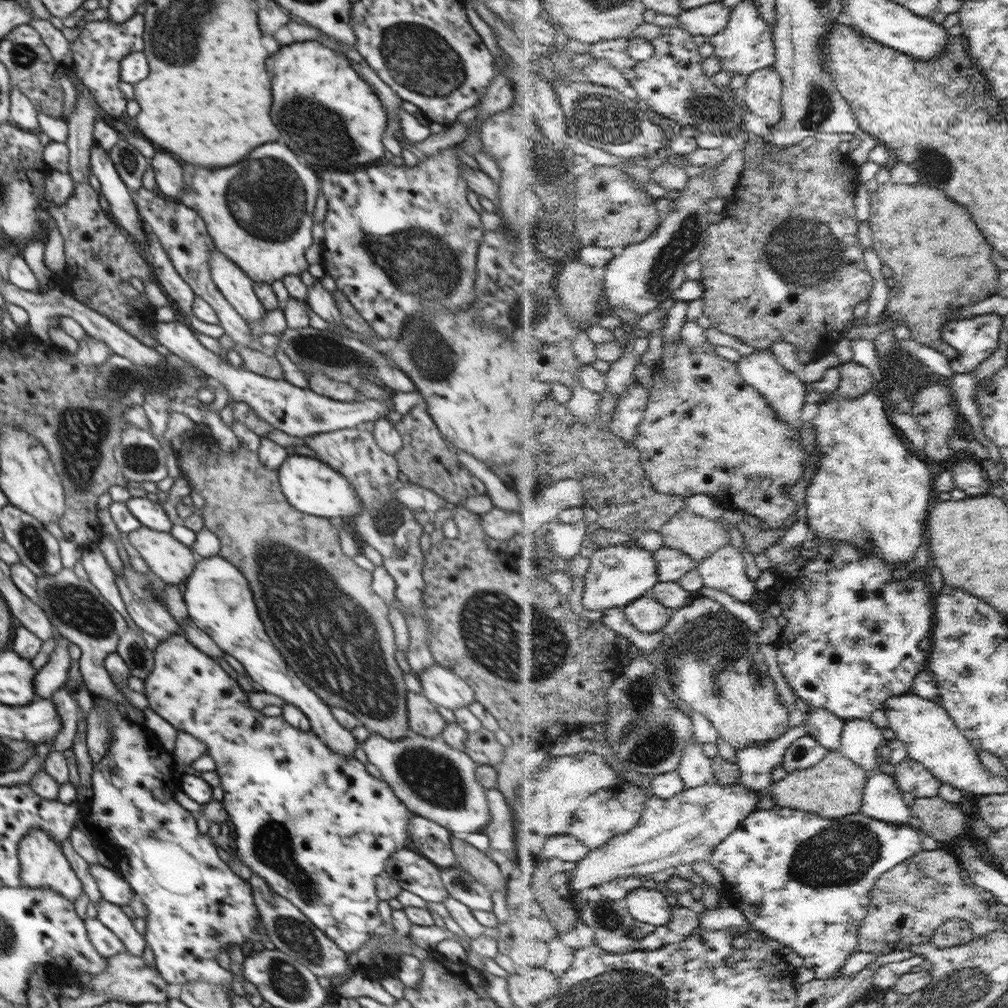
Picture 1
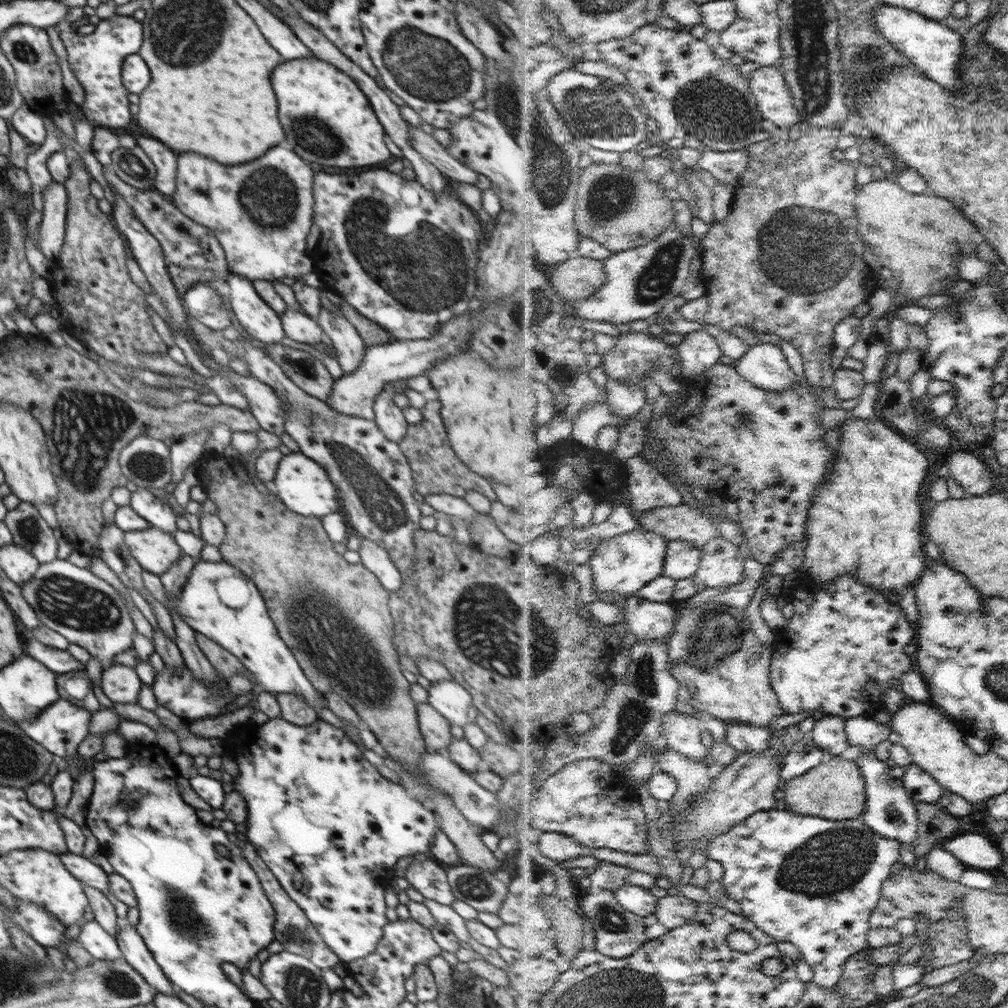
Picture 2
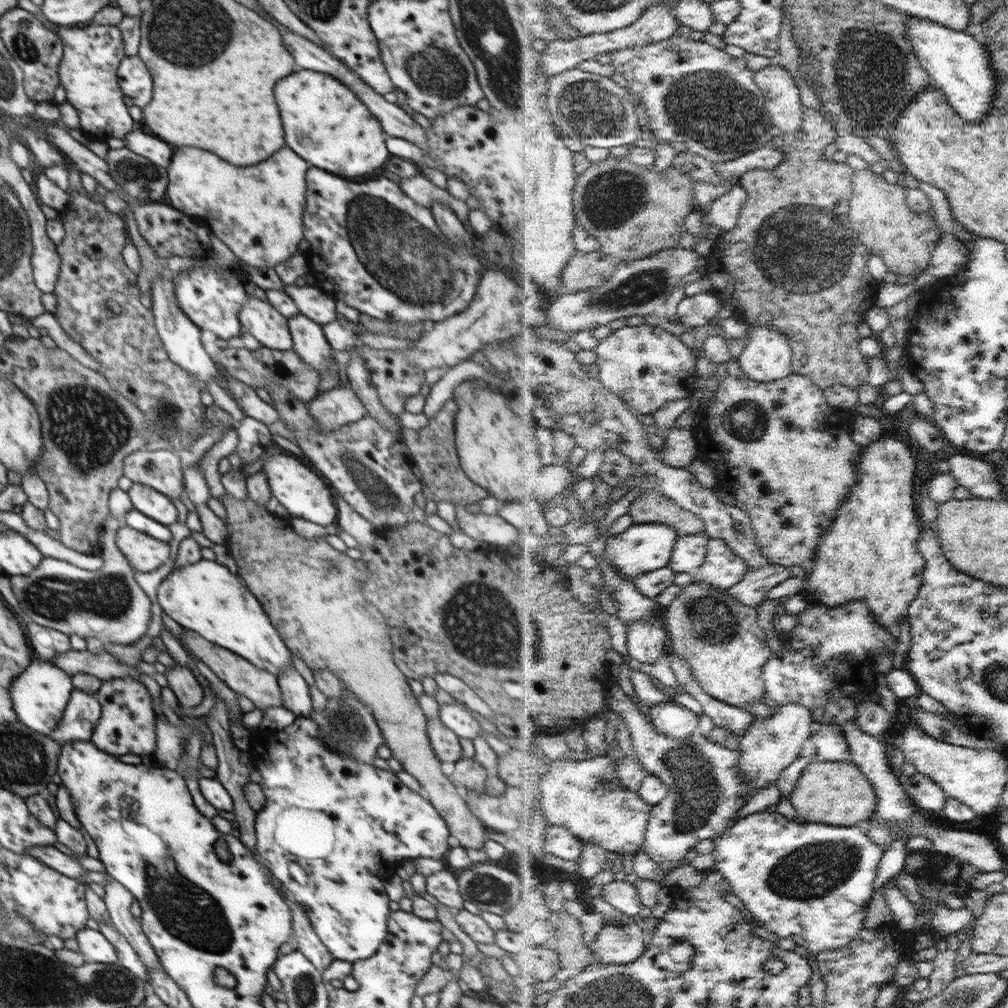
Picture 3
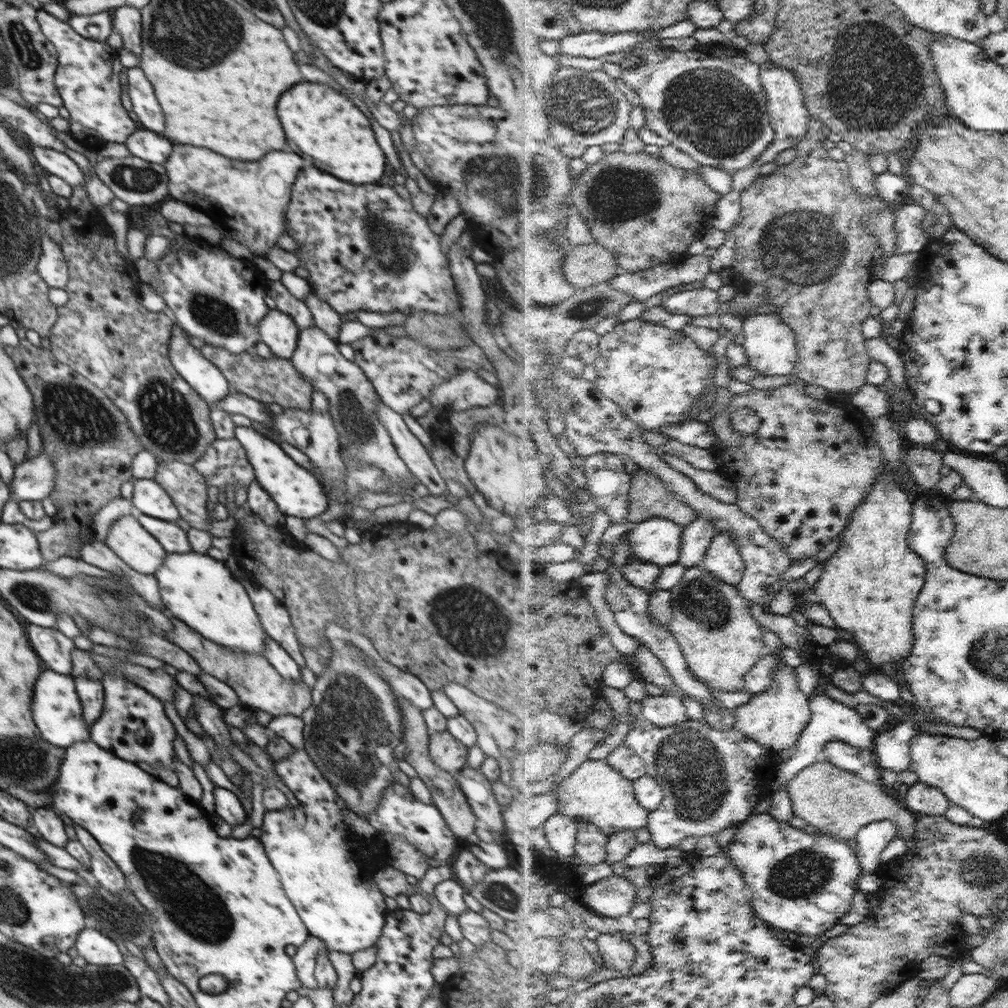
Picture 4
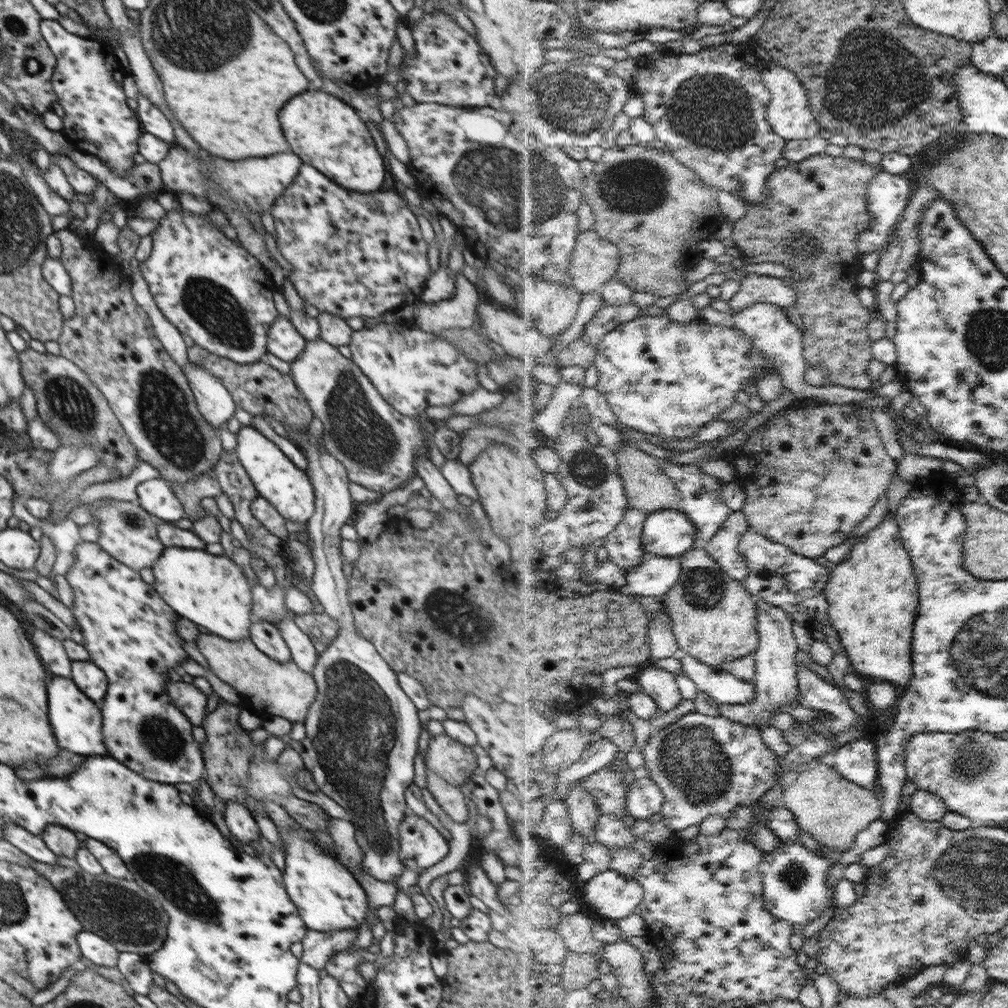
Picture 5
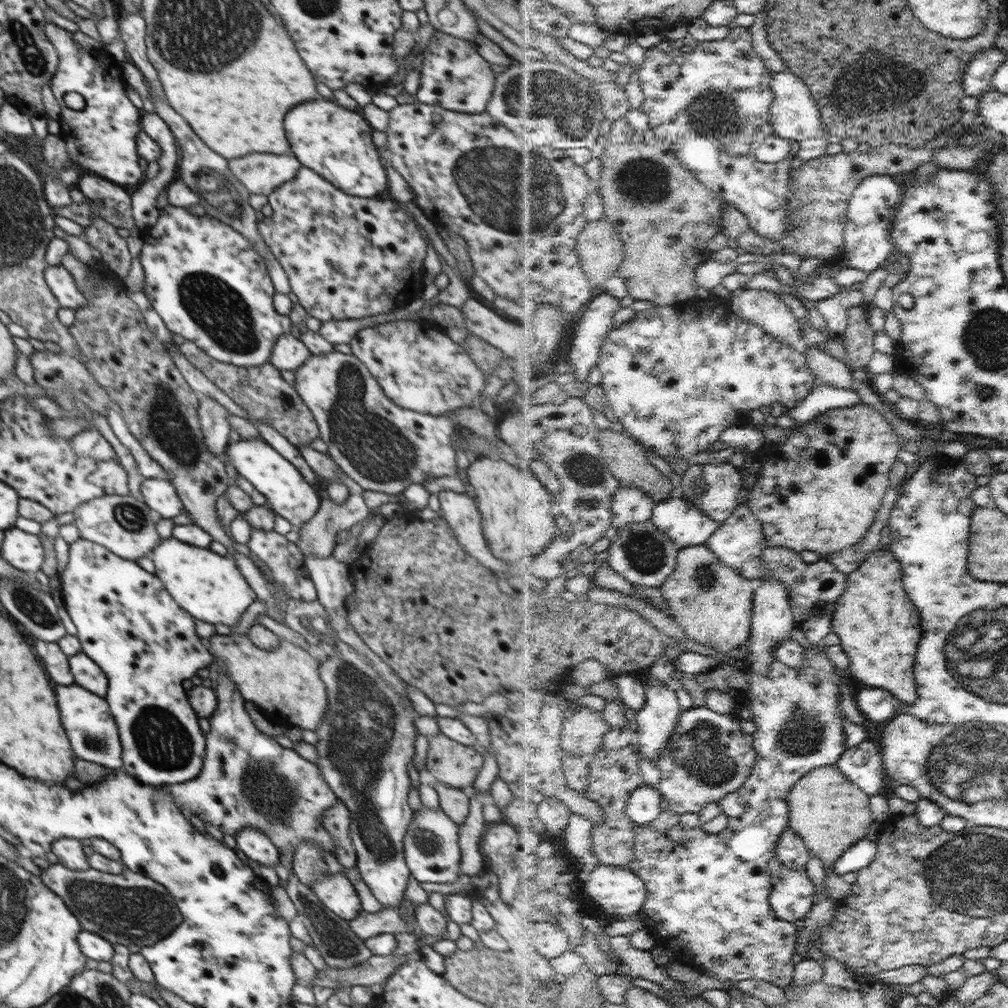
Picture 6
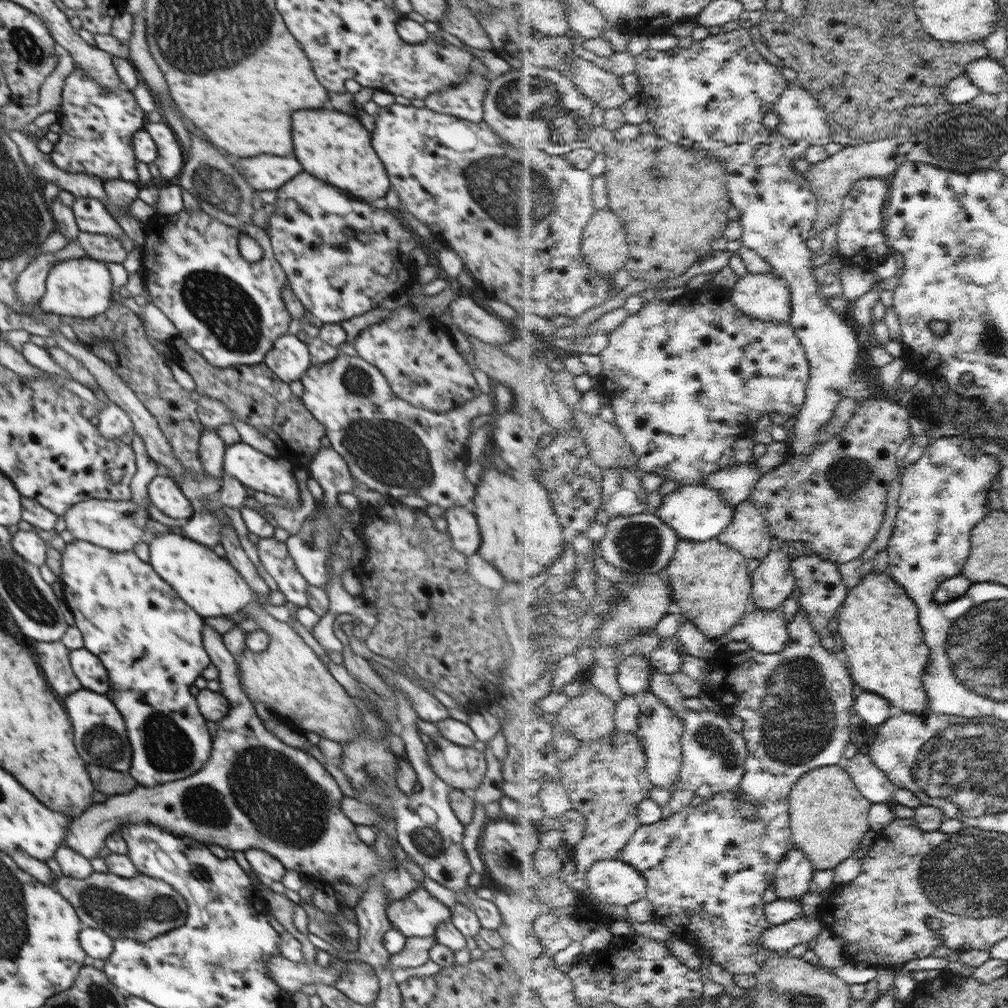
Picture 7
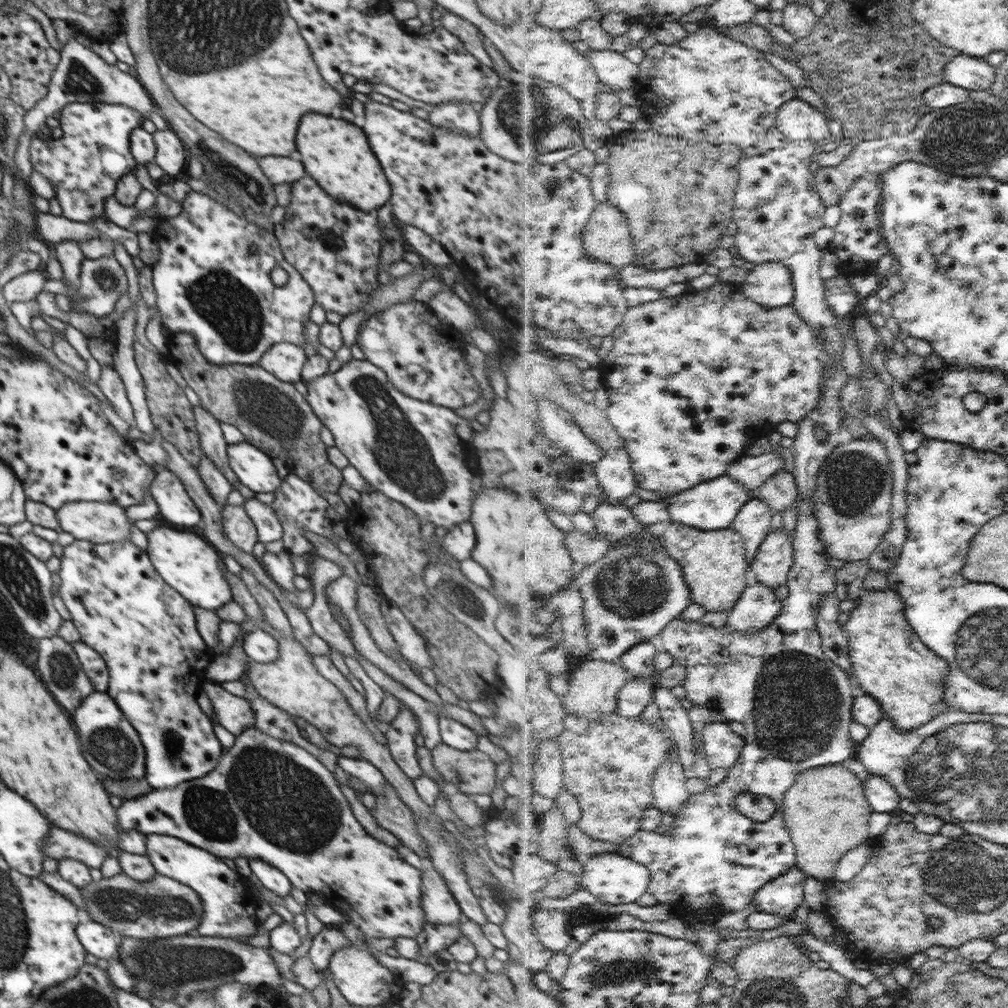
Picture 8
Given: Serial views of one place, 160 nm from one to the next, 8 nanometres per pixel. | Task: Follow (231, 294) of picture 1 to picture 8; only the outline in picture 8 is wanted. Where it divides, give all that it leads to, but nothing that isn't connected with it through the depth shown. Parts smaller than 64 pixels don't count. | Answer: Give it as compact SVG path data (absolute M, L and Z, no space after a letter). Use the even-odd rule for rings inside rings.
M280 342L262 356L259 366L281 381L294 383L302 380L306 362L306 352L302 347L290 342Z

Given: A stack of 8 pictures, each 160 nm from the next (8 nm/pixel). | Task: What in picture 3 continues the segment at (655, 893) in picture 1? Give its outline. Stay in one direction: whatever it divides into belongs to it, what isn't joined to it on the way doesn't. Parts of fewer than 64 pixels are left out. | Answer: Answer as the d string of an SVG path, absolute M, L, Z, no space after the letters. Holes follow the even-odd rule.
M612 881L604 886L603 895L608 903L632 917L638 918L644 908L644 900L636 882Z

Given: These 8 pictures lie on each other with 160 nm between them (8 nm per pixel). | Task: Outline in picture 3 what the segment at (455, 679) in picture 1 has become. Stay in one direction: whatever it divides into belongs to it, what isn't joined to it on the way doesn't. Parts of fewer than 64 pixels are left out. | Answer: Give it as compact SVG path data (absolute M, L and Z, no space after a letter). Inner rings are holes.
M440 705L439 719L459 737L473 740L483 735L480 723L464 705Z

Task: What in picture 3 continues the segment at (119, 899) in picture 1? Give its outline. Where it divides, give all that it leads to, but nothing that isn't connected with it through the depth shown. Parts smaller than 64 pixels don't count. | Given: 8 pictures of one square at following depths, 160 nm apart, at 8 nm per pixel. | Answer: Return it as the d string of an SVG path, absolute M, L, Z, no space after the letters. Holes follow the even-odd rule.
M30 846L25 853L41 860L50 868L80 882L82 882L81 877L84 873L88 872L81 864L78 864L77 860L64 852L60 852L53 846Z

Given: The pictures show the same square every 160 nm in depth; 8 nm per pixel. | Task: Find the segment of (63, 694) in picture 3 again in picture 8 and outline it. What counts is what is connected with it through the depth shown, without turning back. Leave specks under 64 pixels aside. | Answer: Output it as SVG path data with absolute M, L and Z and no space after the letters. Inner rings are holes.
M95 690L89 694L76 708L74 724L78 728L82 754L96 772L114 780L136 781L146 777L144 766L146 753L141 738L128 722L121 707L107 692ZM94 744L96 744L96 754L94 754ZM92 760L98 764L92 764Z

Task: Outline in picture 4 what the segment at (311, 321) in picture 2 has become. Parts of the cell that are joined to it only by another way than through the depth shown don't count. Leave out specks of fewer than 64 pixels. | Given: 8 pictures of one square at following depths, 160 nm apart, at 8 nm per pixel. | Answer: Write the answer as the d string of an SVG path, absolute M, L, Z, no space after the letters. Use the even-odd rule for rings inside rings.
M316 326L299 330L296 351L291 357L292 365L312 385L313 390L321 392L327 398L338 441L341 448L347 448L349 457L381 468L389 480L407 480L412 487L406 487L402 494L411 495L417 482L398 454L386 428L378 420L377 406L381 403L381 398L364 372L354 362L346 360L338 346L338 342Z

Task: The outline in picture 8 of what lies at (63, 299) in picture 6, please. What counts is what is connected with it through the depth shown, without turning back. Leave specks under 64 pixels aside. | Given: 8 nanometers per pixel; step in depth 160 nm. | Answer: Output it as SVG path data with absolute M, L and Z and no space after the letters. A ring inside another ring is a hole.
M114 254L101 256L96 260L85 258L81 264L80 278L81 280L78 280L80 287L76 293L70 292L70 287L66 287L63 278L59 280L48 278L43 291L55 295L64 295L70 299L72 311L86 312L97 318L106 318L110 315L114 311L118 299L128 293L129 286L126 273L124 273L124 269Z

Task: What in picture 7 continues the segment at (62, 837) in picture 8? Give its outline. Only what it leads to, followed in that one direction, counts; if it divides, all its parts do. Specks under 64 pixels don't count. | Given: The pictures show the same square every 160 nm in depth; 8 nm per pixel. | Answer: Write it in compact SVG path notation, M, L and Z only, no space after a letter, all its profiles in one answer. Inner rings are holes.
M203 623L201 635L205 651L209 654L212 664L219 670L217 680L222 687L220 693L231 702L227 716L216 722L216 736L213 737L210 758L201 770L187 778L162 786L136 786L130 793L109 796L104 804L93 804L80 817L70 822L63 845L84 858L96 858L105 848L108 836L122 829L124 824L149 822L178 837L192 838L204 846L213 844L234 852L262 850L277 858L285 870L294 870L305 879L316 883L332 884L346 881L354 890L353 901L361 901L361 897L369 889L371 876L381 878L379 883L385 890L388 906L394 901L402 901L420 887L420 882L412 877L404 864L399 861L385 861L360 840L356 825L340 810L343 793L325 767L306 750L285 744L262 725L253 703L243 690L236 657L226 648L223 635L217 633L208 623Z

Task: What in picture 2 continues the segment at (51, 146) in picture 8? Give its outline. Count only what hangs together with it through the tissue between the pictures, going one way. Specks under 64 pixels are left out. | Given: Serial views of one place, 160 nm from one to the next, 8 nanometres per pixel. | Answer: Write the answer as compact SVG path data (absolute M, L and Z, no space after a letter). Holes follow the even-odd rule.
M116 15L104 20L92 20L91 28L79 32L59 32L67 50L67 60L74 76L84 88L85 100L81 114L94 126L114 129L120 133L130 124L128 90L121 80L121 68L128 55L136 54L143 43L143 24L134 17Z

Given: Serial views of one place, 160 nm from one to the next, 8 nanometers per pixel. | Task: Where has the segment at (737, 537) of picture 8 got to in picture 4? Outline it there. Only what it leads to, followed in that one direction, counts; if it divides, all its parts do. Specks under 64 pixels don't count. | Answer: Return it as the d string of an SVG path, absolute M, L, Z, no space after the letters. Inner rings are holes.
M704 565L688 568L682 582L673 588L675 619L671 631L680 642L687 656L691 670L717 690L726 692L746 691L746 676L767 653L764 644L764 628L752 614L749 600L741 593L738 586L732 585L704 568Z

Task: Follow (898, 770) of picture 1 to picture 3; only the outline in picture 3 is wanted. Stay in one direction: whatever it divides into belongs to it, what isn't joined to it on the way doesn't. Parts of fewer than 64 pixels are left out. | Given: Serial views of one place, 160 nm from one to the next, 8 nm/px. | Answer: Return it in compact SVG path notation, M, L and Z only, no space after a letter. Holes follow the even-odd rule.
M918 772L911 778L907 790L918 808L943 817L949 797L942 785L930 776Z

